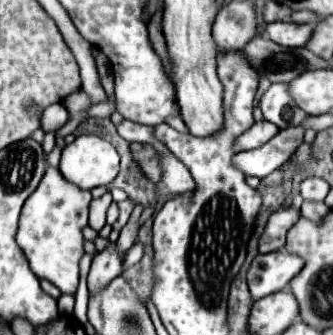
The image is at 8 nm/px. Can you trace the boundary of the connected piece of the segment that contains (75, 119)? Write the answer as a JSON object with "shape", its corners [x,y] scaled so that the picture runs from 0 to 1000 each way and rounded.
{"shape":[[[240,266],[240,272],[228,272],[222,284],[204,284],[198,296],[186,296],[186,313],[204,325],[210,355],[204,355],[204,367],[198,367],[186,385],[174,385],[168,403],[180,403],[180,409],[192,409],[192,403],[204,403],[204,397],[222,397],[222,385],[228,385],[246,361],[264,355],[264,325],[270,325],[276,301],[270,301],[270,290]]]}

